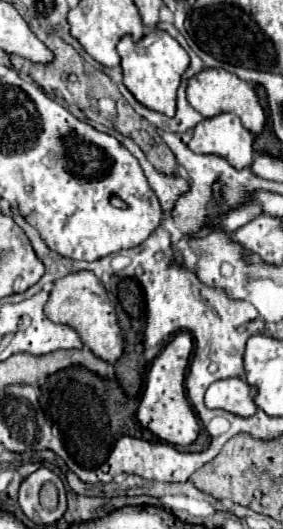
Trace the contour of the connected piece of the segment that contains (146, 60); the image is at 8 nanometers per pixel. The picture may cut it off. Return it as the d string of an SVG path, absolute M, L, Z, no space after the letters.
M153 30L145 34L139 42L133 42L129 36L121 38L117 44L117 52L121 56L123 66L123 84L127 90L149 110L161 112L169 118L175 116L175 100L177 100L177 88L181 84L181 76L189 68L189 56L179 46L175 38L171 38L163 30Z

